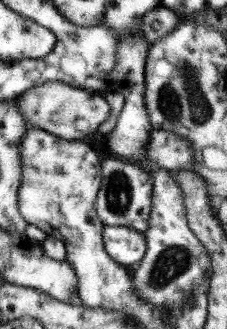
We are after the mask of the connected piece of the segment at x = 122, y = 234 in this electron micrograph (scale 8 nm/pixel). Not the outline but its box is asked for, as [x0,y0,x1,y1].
[103,225,147,267]

